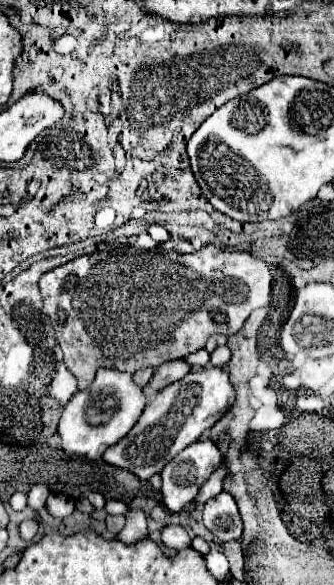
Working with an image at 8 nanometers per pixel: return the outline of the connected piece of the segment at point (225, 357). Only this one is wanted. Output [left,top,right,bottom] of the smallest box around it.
[211,345,231,365]

